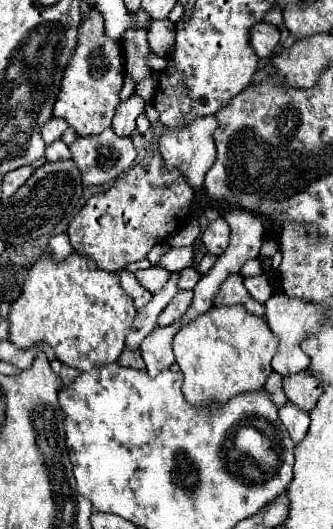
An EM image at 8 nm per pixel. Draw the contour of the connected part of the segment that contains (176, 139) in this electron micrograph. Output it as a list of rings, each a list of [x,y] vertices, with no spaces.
[[[207,115],[203,119],[195,119],[195,123],[189,123],[187,127],[179,127],[179,131],[175,131],[173,127],[163,127],[161,135],[159,135],[159,153],[165,159],[167,167],[177,167],[181,169],[181,173],[189,179],[189,183],[195,189],[203,187],[205,175],[207,171],[215,165],[215,143],[213,143],[213,131],[217,129],[217,119],[215,115]]]

